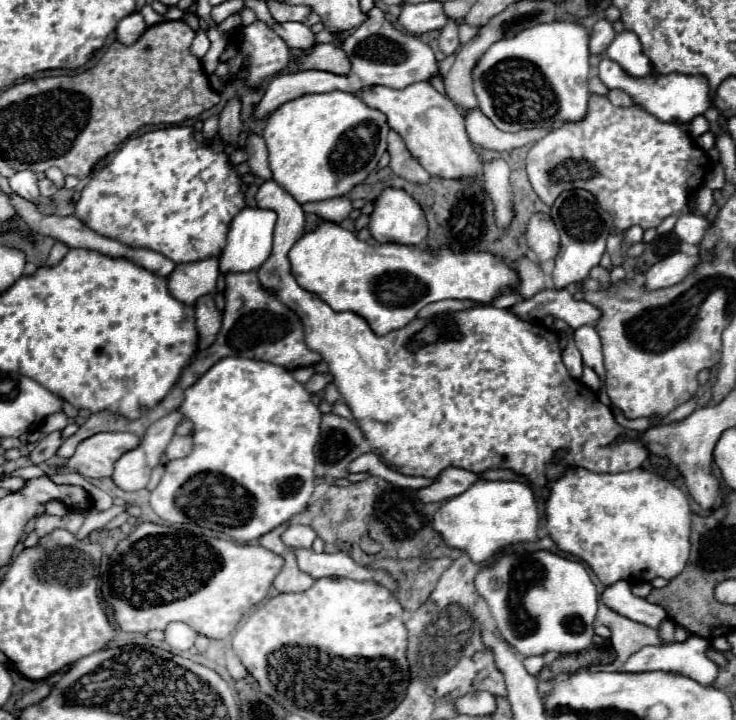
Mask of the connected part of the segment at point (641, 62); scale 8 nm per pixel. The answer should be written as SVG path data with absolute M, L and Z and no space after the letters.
M632 31L618 33L606 49L606 55L614 59L630 77L644 79L654 73L650 59L644 55L642 45L638 43L638 37Z

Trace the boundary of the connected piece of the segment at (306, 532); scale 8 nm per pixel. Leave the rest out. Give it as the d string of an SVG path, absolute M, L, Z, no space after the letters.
M292 523L286 533L282 535L282 541L290 547L304 547L304 549L310 549L312 543L316 539L316 533L306 527L306 525L298 525L298 523Z

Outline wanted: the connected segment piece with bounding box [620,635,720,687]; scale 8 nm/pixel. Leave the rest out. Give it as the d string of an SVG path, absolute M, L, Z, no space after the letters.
M690 635L686 641L682 643L662 643L662 645L654 645L654 647L644 647L642 651L634 653L620 671L626 673L642 673L642 671L678 671L694 681L698 681L700 685L714 685L716 677L718 677L718 665L708 657L708 649L710 649L710 641L698 635Z

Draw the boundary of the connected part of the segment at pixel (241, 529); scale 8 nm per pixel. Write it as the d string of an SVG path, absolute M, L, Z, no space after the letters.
M244 357L220 359L194 387L186 389L180 411L194 423L194 449L188 457L166 463L160 483L150 493L156 515L174 525L196 523L222 531L238 543L248 543L308 507L314 491L314 445L320 437L322 413L288 369Z

